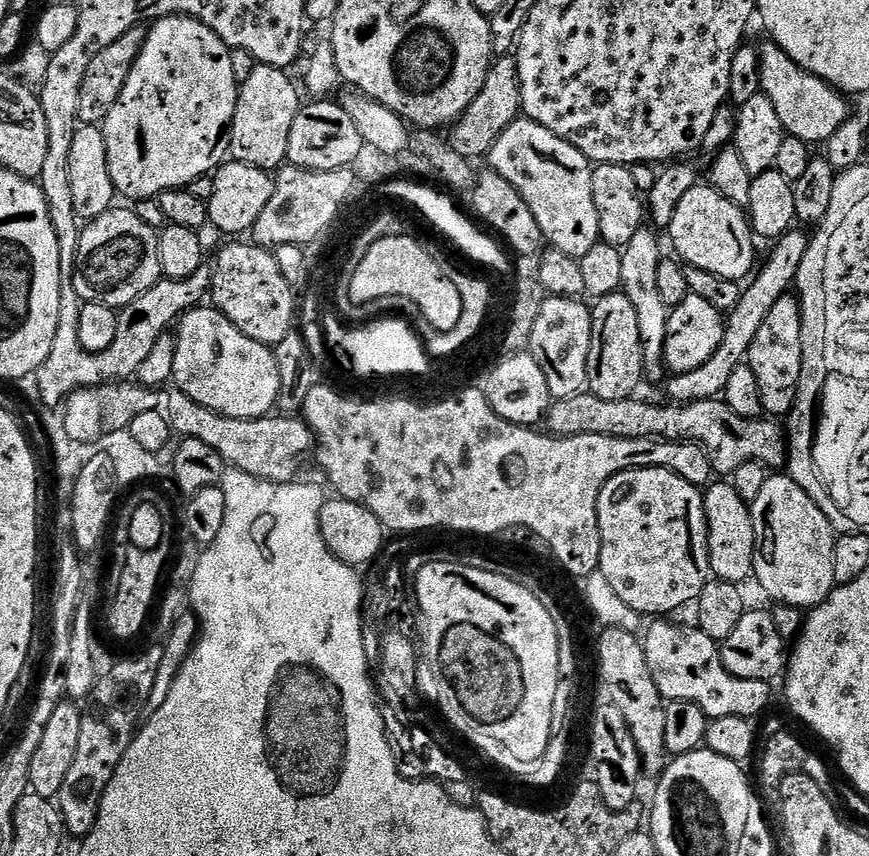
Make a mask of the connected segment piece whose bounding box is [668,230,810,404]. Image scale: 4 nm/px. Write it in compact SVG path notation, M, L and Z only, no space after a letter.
M788 231L771 245L773 246L772 253L769 254L764 269L762 269L762 264L762 267L755 273L754 279L751 281L753 284L749 288L747 286L743 289L740 303L731 313L730 327L727 329L724 342L712 355L710 362L706 362L698 370L682 372L671 377L673 380L668 384L668 392L672 395L669 397L673 401L682 404L693 404L696 400L715 400L723 393L735 368L745 363L746 357L751 353L754 338L758 334L762 322L768 317L768 311L779 300L785 299L789 295L790 289L795 285L802 258L810 251L807 234L798 231Z

